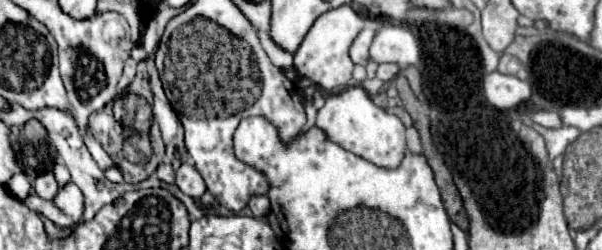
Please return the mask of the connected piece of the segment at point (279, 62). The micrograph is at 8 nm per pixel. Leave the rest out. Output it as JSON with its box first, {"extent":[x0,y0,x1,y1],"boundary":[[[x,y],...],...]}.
{"extent":[259,32,293,70],"boundary":[[[259,32],[259,38],[261,38],[261,44],[263,44],[263,50],[267,52],[267,56],[271,58],[271,62],[273,62],[277,68],[281,68],[281,70],[289,70],[289,68],[293,66],[293,56],[291,56],[289,52],[281,50],[281,48],[271,40],[269,34]]]}

